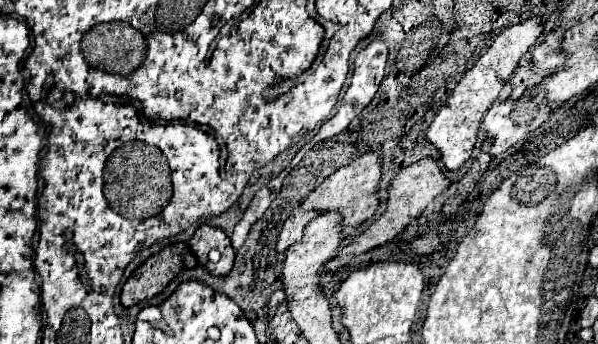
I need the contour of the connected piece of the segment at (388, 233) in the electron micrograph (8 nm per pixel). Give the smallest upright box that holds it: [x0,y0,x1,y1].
[326,158,448,272]

